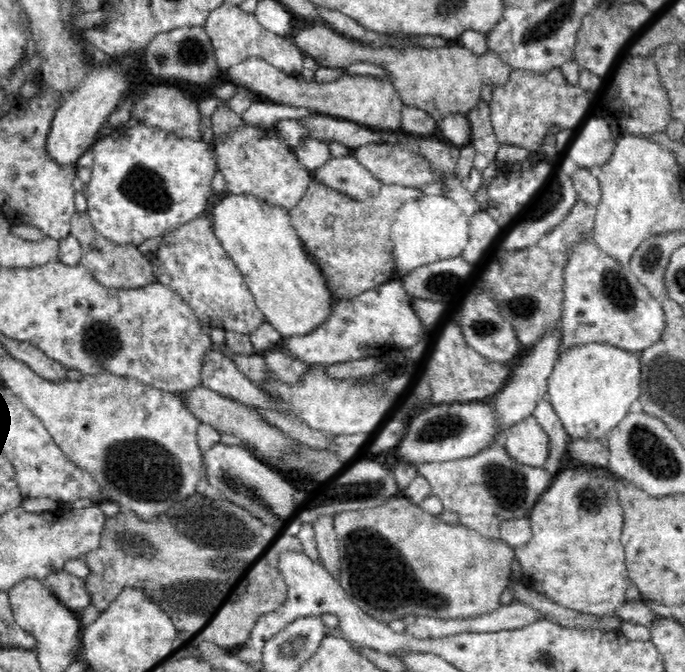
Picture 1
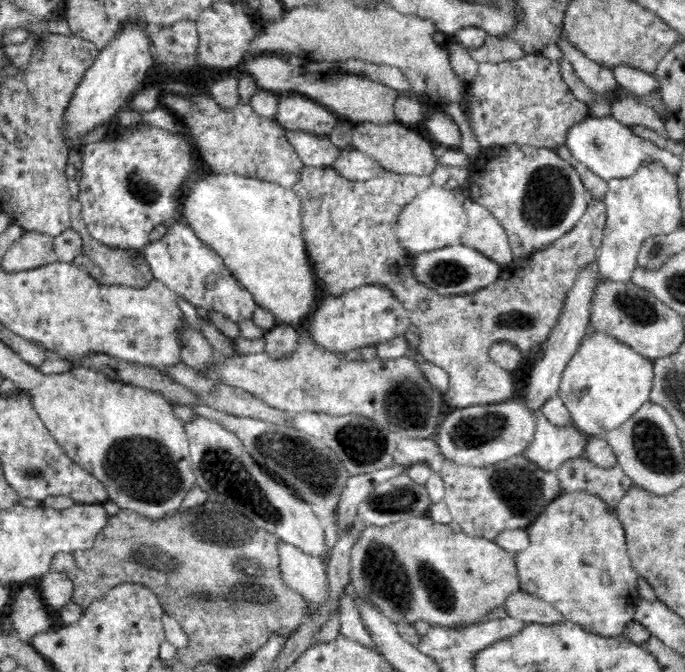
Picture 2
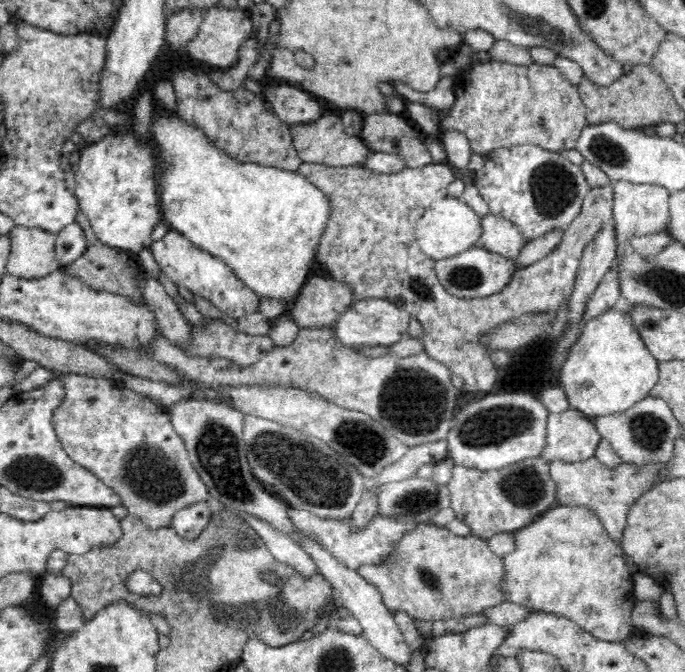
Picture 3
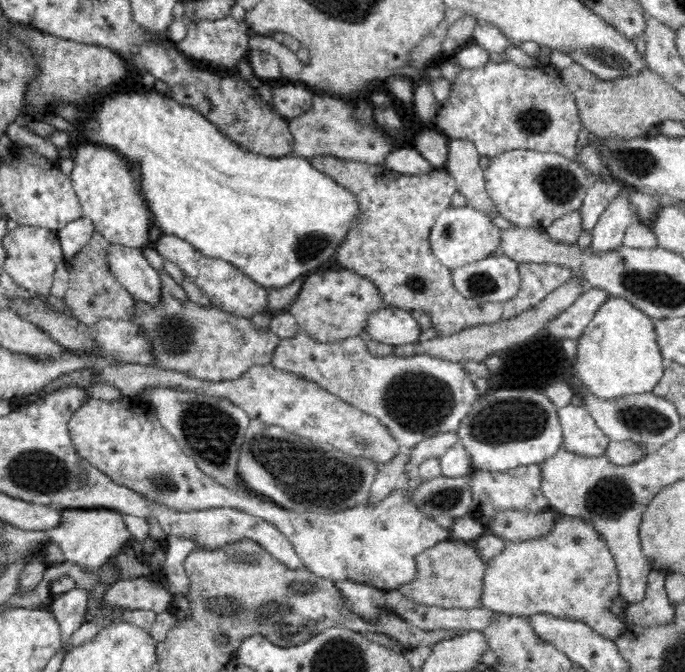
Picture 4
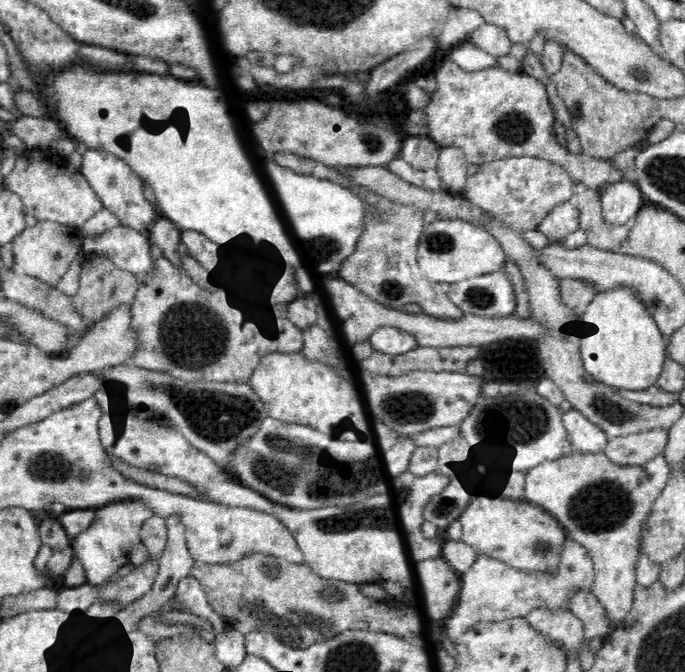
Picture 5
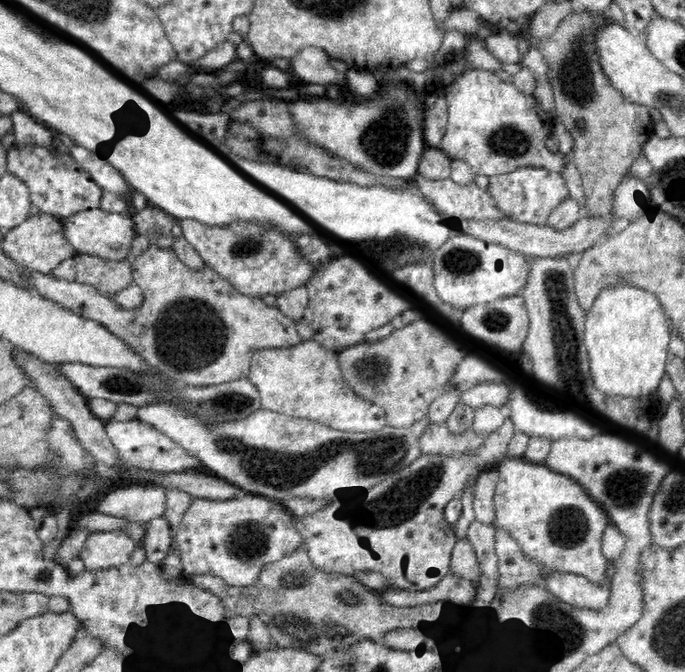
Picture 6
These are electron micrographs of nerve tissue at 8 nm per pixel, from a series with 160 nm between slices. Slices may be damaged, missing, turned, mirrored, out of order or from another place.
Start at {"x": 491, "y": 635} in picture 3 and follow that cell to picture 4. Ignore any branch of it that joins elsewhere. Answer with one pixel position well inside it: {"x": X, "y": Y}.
{"x": 460, "y": 654}

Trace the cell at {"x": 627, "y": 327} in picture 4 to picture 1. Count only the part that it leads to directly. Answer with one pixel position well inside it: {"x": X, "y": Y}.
{"x": 594, "y": 387}

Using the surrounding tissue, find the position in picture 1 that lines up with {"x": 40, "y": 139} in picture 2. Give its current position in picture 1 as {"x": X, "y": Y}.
{"x": 44, "y": 142}

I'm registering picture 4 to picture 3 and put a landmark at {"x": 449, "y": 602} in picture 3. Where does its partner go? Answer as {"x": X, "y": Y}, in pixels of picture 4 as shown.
{"x": 449, "y": 602}

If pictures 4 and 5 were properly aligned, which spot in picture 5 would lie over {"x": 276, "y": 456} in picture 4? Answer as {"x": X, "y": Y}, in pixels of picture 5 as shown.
{"x": 290, "y": 451}

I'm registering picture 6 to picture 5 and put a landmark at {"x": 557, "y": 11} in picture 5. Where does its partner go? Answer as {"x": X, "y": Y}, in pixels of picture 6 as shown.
{"x": 557, "y": 19}

